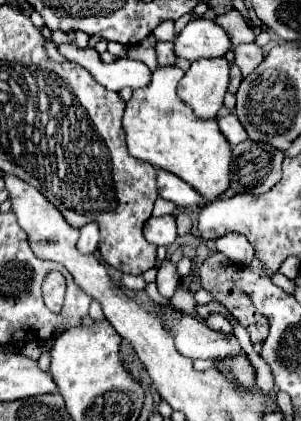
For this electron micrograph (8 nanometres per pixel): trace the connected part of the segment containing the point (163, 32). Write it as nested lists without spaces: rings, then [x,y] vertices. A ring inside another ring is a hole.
[[[164,21],[155,28],[152,34],[157,41],[168,41],[168,39],[172,39],[174,36],[174,25],[173,21]]]

